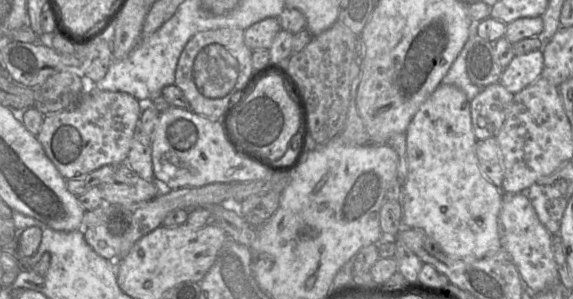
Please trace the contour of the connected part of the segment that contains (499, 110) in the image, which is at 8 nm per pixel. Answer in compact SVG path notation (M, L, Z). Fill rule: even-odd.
M501 83L482 89L470 101L472 128L477 140L496 137L506 119L514 94Z

